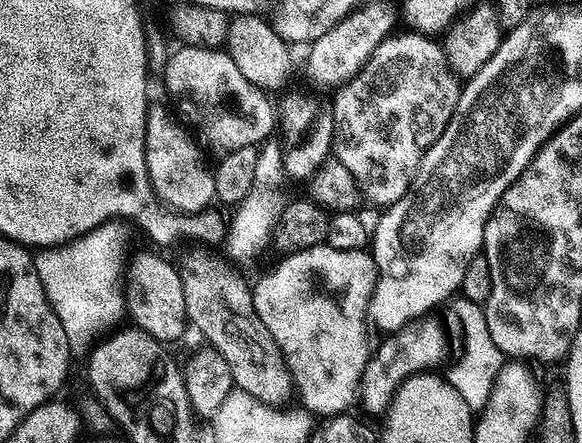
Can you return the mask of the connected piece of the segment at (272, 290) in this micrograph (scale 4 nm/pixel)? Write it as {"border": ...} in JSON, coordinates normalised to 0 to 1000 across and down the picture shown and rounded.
{"border":[[[558,549],[483,578],[479,587],[442,643],[431,646],[443,720],[457,729],[457,747],[464,747],[471,774],[478,774],[485,792],[502,849],[507,894],[515,894],[514,912],[538,937],[552,932],[557,946],[596,935],[603,926],[598,921],[613,912],[619,858],[643,795],[643,770],[632,763],[632,695],[639,684],[648,621],[637,569],[625,562],[581,567]]]}

